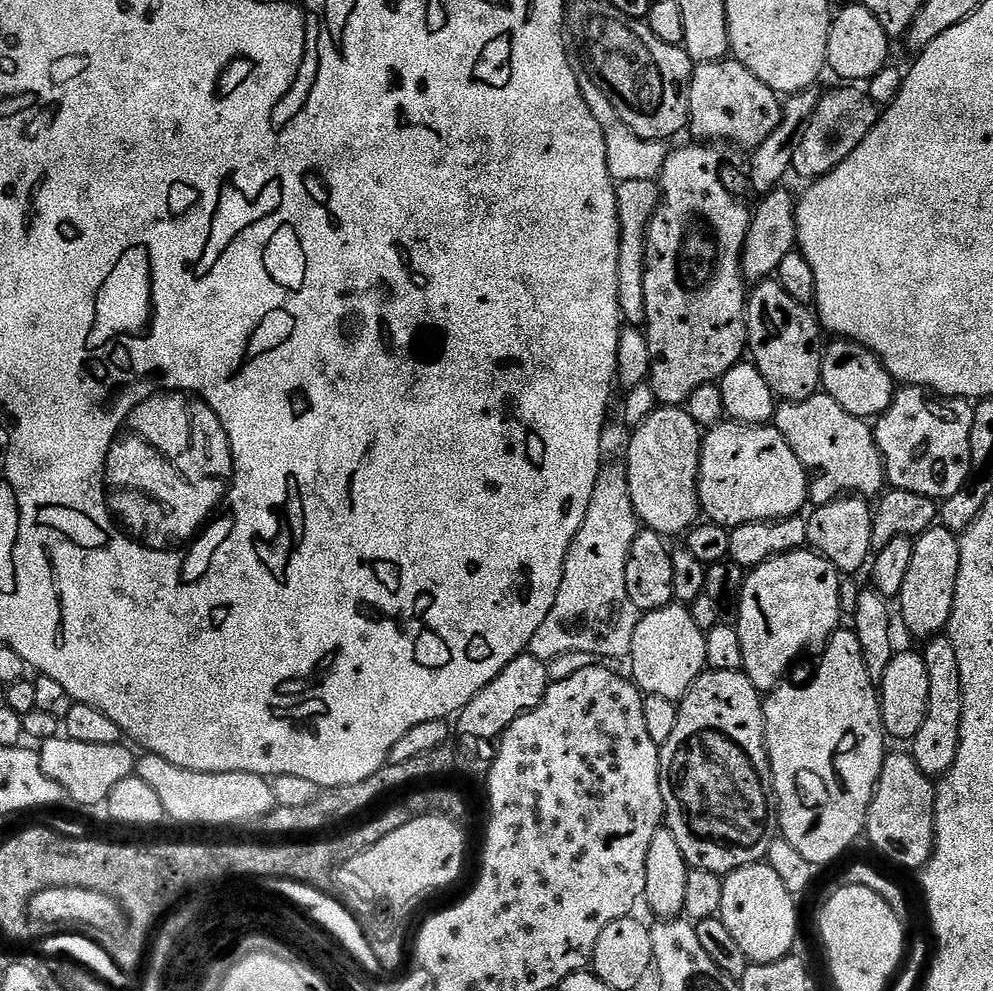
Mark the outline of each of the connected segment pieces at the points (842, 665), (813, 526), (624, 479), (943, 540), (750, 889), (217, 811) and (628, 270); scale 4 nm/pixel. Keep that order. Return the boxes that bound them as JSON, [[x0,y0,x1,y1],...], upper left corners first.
[[763,627,886,866],[807,494,874,574],[527,463,642,662],[898,526,960,638],[719,862,797,964],[135,754,276,824],[616,180,662,329]]

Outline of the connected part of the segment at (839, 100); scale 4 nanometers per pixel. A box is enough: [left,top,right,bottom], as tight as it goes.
[792,87,878,182]

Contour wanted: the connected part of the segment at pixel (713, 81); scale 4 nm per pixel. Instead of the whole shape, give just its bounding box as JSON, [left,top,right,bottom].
[688,58,782,150]

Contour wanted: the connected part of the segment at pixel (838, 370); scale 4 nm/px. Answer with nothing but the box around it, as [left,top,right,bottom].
[820,338,898,421]

